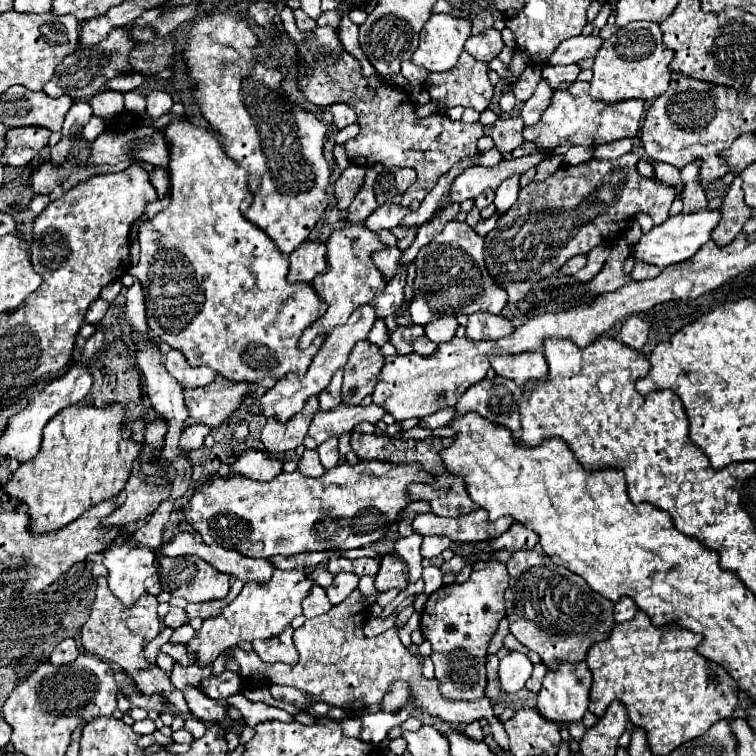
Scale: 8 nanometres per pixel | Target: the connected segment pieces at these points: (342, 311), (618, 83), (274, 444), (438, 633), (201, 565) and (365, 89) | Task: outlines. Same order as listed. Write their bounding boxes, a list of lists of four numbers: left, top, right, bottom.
[[299,223,385,349],[591,21,673,103],[261,397,319,453],[421,563,509,701],[159,557,231,603],[281,7,523,205]]

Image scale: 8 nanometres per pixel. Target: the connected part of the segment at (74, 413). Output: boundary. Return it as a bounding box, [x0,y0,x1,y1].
[5,405,141,533]

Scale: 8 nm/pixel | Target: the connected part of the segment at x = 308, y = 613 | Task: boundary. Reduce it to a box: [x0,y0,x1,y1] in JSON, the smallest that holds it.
[303,587,333,619]

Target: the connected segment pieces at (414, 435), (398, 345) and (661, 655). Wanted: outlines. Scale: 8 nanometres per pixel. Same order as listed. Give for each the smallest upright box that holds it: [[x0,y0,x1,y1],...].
[[403,427,453,439],[389,325,423,355],[587,611,737,755]]

